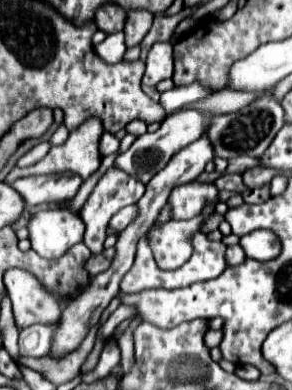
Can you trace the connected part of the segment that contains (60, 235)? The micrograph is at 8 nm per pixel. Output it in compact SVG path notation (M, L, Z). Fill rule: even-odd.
M47 209L39 211L29 219L29 241L31 249L45 259L61 257L75 243L83 241L85 225L73 211Z

